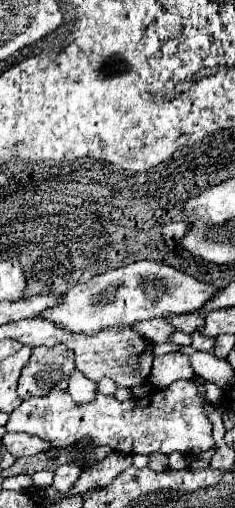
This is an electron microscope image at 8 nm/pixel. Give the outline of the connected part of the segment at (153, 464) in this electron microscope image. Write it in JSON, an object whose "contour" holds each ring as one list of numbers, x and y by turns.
{"contour":[[164,453,148,455,148,469,152,469,152,471,164,471,164,469,168,469,168,457]]}

